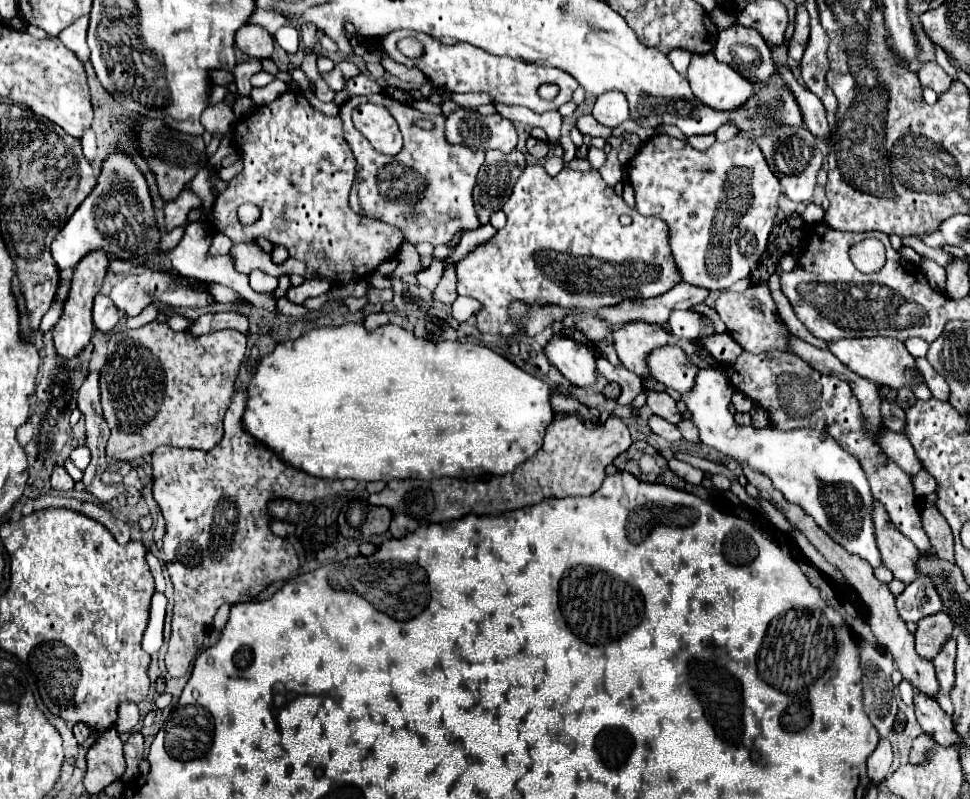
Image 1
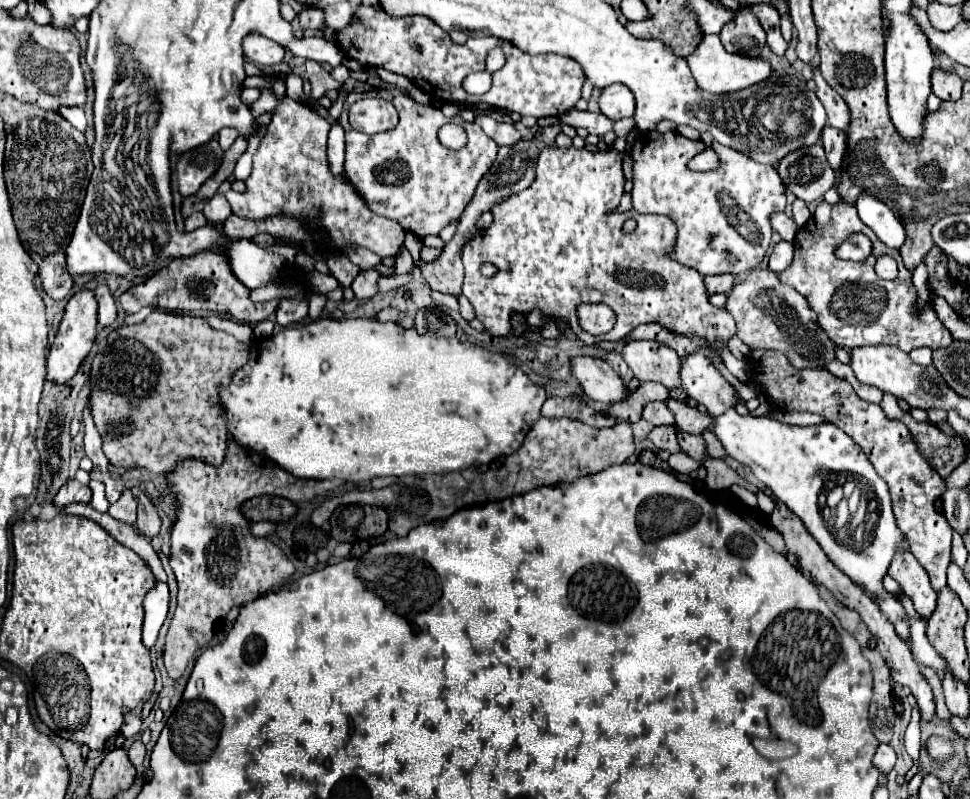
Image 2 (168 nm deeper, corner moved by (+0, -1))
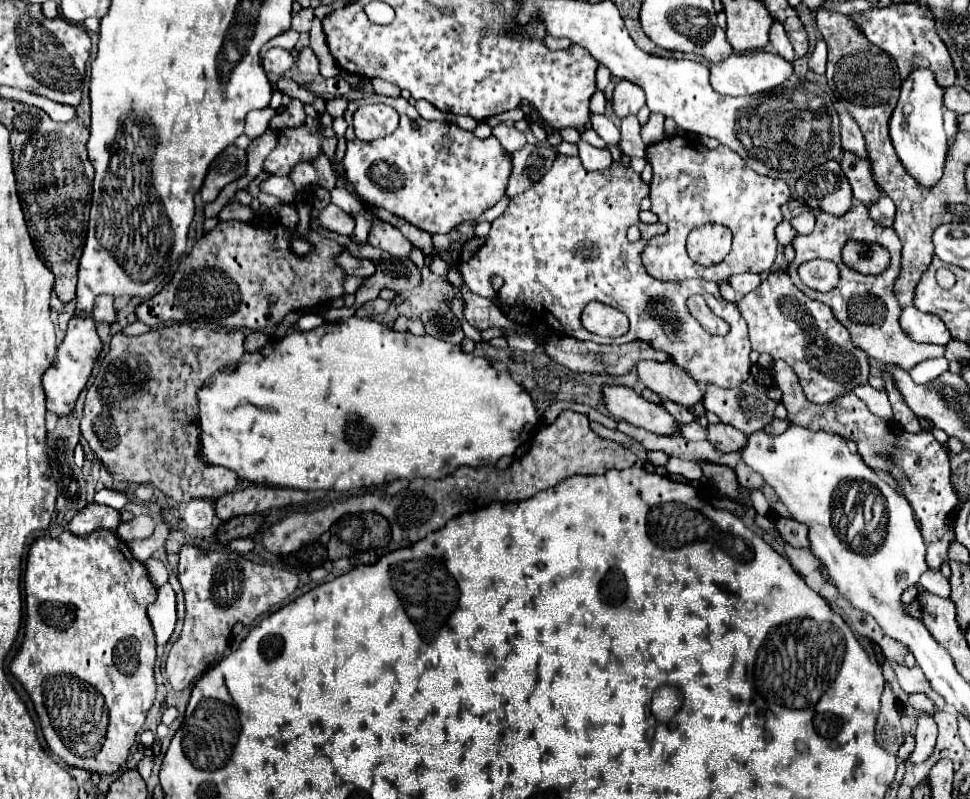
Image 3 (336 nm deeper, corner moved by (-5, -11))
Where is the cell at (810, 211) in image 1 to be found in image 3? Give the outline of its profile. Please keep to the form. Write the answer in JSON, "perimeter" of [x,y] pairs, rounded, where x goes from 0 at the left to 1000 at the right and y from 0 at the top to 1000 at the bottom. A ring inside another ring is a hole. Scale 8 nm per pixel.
{"perimeter":[[[828,265],[815,275],[815,283],[822,288],[822,293],[836,293],[838,283],[840,283],[840,268]]]}

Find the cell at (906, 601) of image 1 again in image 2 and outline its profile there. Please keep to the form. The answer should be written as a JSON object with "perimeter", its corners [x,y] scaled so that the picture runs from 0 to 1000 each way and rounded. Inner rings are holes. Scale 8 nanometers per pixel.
{"perimeter":[[[800,438],[775,441],[775,473],[792,491],[798,508],[806,513],[845,518],[852,528],[870,538],[889,561],[889,566],[903,586],[905,596],[918,611],[924,656],[930,663],[932,673],[936,676],[940,693],[957,716],[963,741],[971,738],[975,733],[975,711],[979,706],[981,661],[965,631],[975,608],[973,601],[967,596],[967,591],[959,586],[959,581],[951,573],[951,568],[946,568],[934,533],[930,533],[930,528],[926,526],[913,523],[913,518],[905,506],[895,506],[889,498],[885,498],[885,493],[872,476],[862,473],[849,461],[821,463],[810,451],[810,446],[802,443]]]}

